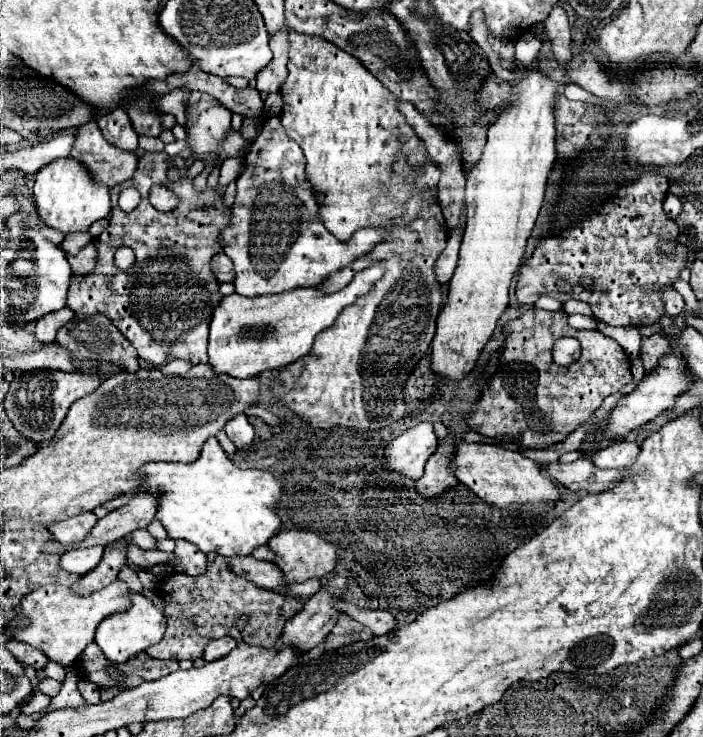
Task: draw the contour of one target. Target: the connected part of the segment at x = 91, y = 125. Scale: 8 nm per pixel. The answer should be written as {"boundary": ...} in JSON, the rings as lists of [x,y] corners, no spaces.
{"boundary":[[[94,120],[76,130],[74,146],[68,156],[88,168],[92,180],[106,188],[132,178],[138,164],[134,154],[120,152],[120,148],[108,144]]]}

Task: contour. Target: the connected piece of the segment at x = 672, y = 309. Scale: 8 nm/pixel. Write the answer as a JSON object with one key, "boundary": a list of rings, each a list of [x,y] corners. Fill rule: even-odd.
{"boundary":[[[666,288],[666,290],[662,292],[662,296],[664,296],[666,312],[668,312],[670,316],[678,316],[680,310],[684,308],[684,298],[682,298],[674,288]]]}

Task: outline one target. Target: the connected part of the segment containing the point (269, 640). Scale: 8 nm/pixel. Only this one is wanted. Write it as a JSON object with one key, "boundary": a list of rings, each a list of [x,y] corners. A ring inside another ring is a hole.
{"boundary":[[[208,552],[208,570],[202,576],[172,572],[156,580],[156,590],[164,600],[168,628],[156,646],[146,648],[146,652],[154,658],[194,662],[202,656],[204,644],[208,640],[226,636],[228,628],[238,628],[248,646],[270,648],[278,640],[284,624],[302,608],[302,604],[294,598],[268,592],[244,580],[242,576],[234,576],[234,572],[224,562],[224,556],[218,556],[216,552]]]}

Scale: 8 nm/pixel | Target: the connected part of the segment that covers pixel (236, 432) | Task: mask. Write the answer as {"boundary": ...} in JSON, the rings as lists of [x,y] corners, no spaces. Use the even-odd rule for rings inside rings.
{"boundary":[[[236,414],[232,420],[228,420],[228,424],[224,426],[224,432],[236,444],[236,448],[246,448],[254,440],[254,428],[250,426],[244,414]]]}

